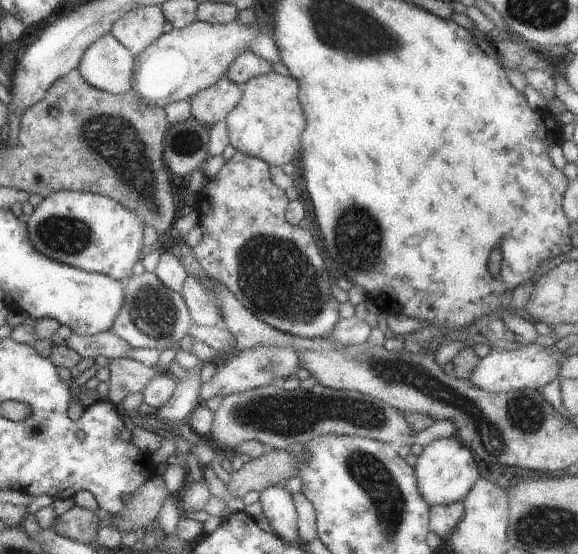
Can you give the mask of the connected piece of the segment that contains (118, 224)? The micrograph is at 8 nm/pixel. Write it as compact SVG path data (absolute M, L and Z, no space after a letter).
M58 191L44 197L33 208L30 216L26 217L25 225L30 245L46 259L74 267L78 271L97 272L116 280L123 280L132 275L131 268L137 262L143 247L142 223L128 209L122 209L118 203L88 192Z

